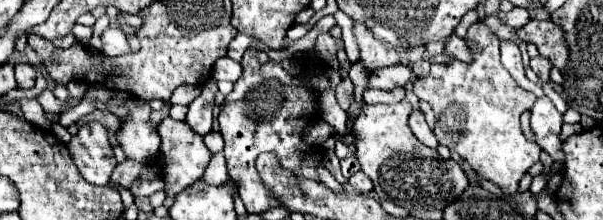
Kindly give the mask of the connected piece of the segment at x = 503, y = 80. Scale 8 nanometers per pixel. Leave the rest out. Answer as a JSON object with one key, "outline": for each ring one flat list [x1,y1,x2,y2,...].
{"outline":[[483,23,469,27,465,43,473,49,473,63,453,61,451,65,431,65,427,77,415,79,413,91,435,111,433,131,439,143,467,159,473,171,495,183,503,193,515,195,521,177,539,161,541,153,541,147,527,141,519,127,521,113,531,109,537,97,519,87,501,65,499,39]]}

